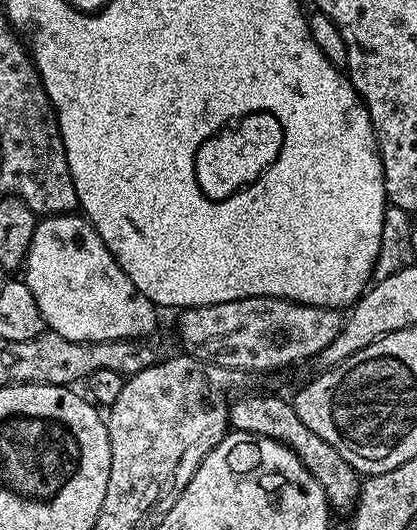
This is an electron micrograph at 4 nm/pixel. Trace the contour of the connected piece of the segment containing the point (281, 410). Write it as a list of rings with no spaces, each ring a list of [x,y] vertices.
[[[251,393],[237,396],[230,402],[229,424],[236,432],[259,434],[274,441],[282,441],[305,467],[311,471],[318,483],[323,487],[328,497],[330,508],[334,511],[350,512],[356,504],[360,493],[361,477],[353,469],[335,447],[320,439],[315,431],[304,426],[299,415],[295,414],[292,402],[273,395],[253,395]]]

